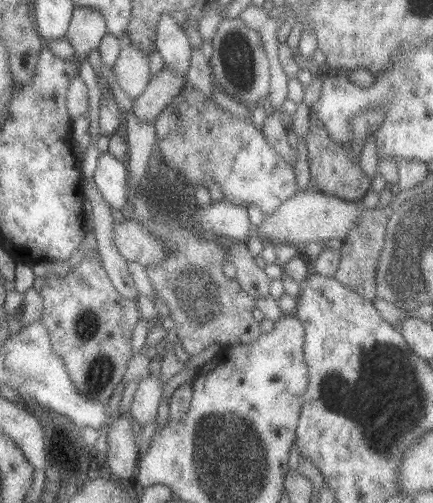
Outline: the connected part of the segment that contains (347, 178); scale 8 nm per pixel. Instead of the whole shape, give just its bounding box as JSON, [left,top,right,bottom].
[301,111,370,203]

